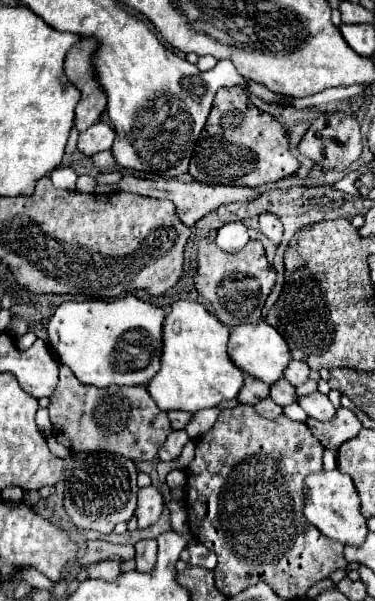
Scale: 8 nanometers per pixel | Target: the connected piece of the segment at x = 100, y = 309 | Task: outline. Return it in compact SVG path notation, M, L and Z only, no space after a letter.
M136 295L116 301L66 301L48 321L48 345L84 385L148 385L160 371L166 311Z

